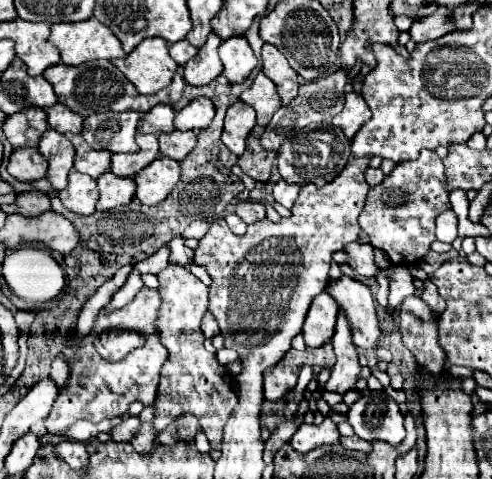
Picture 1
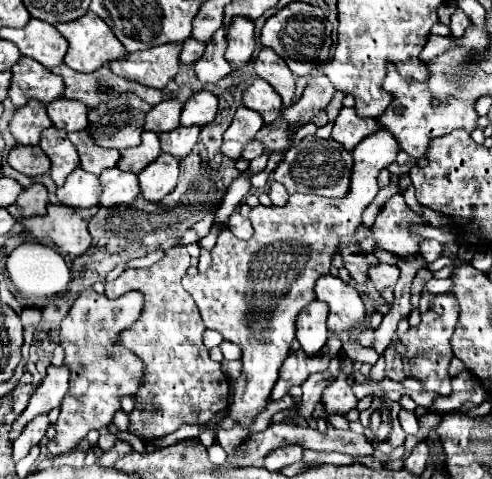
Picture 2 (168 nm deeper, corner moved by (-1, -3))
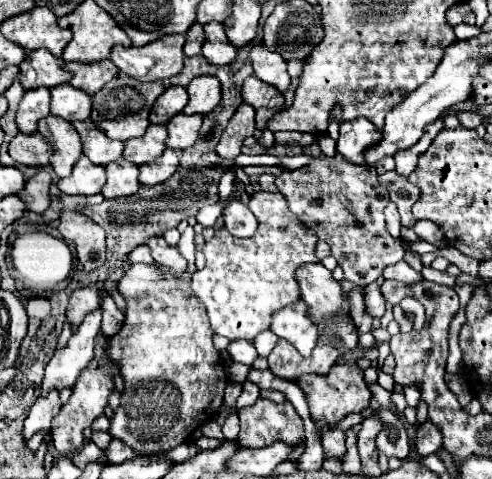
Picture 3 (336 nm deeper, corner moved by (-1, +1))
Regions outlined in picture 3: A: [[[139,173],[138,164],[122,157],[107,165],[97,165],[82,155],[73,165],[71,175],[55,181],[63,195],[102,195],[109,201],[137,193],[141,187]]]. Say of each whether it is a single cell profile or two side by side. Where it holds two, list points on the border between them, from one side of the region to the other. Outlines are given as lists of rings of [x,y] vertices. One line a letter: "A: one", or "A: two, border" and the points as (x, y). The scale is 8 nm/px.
A: two, border (104, 165), (105, 181), (100, 194)

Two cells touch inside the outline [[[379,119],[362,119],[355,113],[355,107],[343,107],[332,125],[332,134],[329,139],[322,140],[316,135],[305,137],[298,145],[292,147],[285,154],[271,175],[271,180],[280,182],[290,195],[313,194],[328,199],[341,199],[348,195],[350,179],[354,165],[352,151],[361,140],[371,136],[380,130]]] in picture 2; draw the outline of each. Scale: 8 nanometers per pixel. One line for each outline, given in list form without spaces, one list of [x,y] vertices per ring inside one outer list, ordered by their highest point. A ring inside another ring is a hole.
[[[343,107],[332,125],[330,138],[352,153],[361,140],[375,134],[380,127],[379,119],[362,119],[355,113],[355,107]]]
[[[316,135],[305,137],[285,154],[271,175],[290,195],[313,194],[328,199],[341,199],[348,195],[354,165],[352,153],[342,148],[333,138],[322,140]]]

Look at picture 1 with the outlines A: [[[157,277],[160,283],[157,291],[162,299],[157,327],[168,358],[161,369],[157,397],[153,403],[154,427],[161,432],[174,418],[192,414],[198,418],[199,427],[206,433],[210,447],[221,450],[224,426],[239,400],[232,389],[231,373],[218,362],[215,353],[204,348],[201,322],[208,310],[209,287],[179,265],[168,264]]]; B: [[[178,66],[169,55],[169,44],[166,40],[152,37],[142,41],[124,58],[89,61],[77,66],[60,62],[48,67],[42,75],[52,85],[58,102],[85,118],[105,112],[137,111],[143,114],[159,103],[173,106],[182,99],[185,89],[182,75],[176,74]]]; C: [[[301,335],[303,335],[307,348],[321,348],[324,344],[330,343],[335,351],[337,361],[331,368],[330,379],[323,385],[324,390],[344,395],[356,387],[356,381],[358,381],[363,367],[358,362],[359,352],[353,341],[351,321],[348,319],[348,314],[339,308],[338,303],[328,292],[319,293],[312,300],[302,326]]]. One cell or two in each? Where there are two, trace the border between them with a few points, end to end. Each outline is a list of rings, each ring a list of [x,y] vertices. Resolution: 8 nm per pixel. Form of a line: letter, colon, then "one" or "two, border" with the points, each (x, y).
A: one
B: two, border (110, 62), (142, 94), (157, 92), (168, 86), (175, 73)
C: two, border (340, 309), (337, 312), (334, 332), (330, 342)

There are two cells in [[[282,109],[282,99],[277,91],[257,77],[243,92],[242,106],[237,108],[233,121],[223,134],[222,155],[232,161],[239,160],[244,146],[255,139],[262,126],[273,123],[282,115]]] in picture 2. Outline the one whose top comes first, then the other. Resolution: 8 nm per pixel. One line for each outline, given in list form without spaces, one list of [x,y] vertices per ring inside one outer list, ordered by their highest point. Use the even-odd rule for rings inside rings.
[[[259,77],[243,92],[242,105],[259,112],[264,125],[273,123],[284,109],[277,91]]]
[[[239,106],[233,121],[223,134],[220,147],[222,155],[232,161],[239,160],[244,146],[255,139],[262,126],[264,123],[259,112]]]

